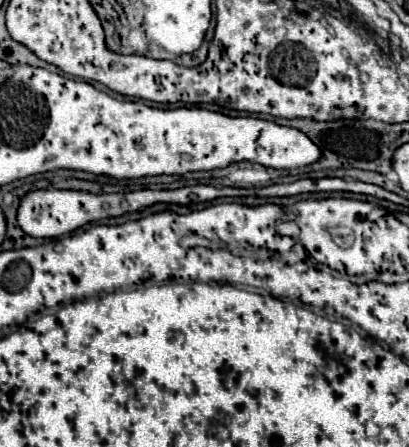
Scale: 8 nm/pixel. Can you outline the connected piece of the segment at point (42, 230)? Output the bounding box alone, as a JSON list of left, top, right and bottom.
[18,186,240,238]

